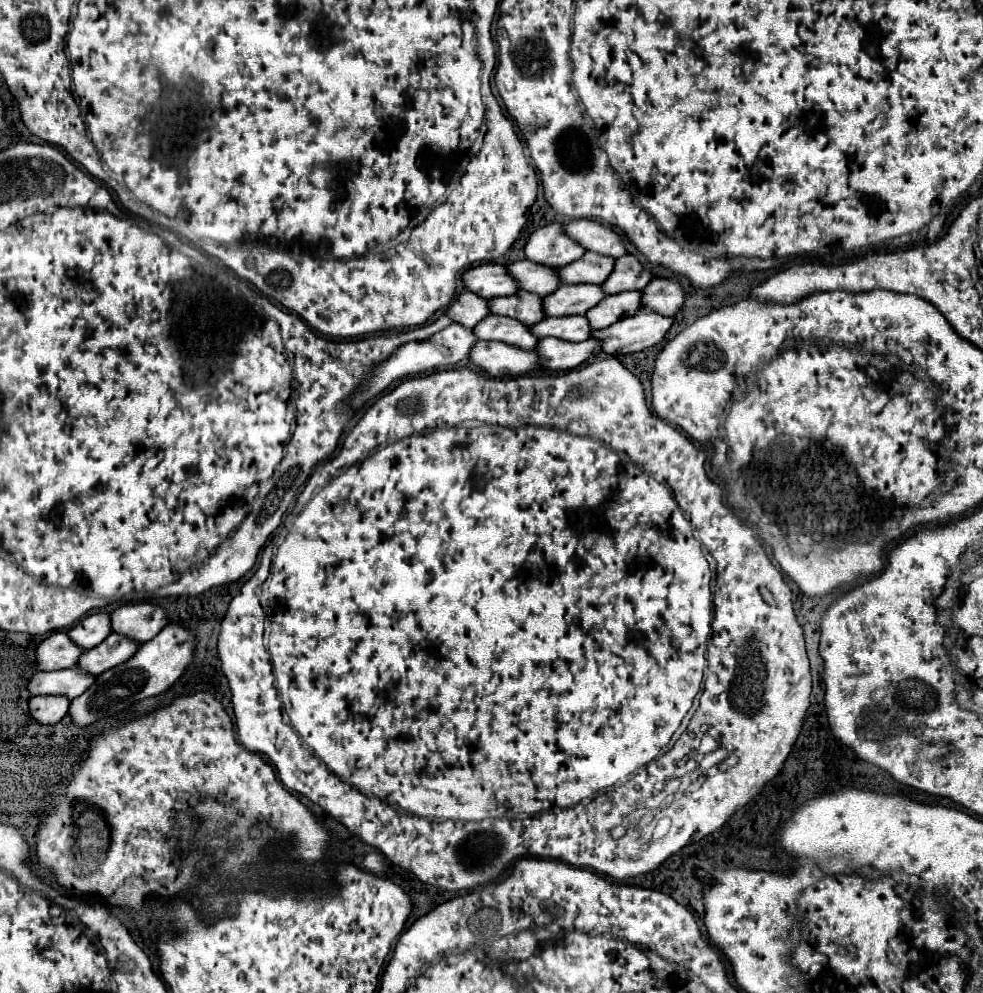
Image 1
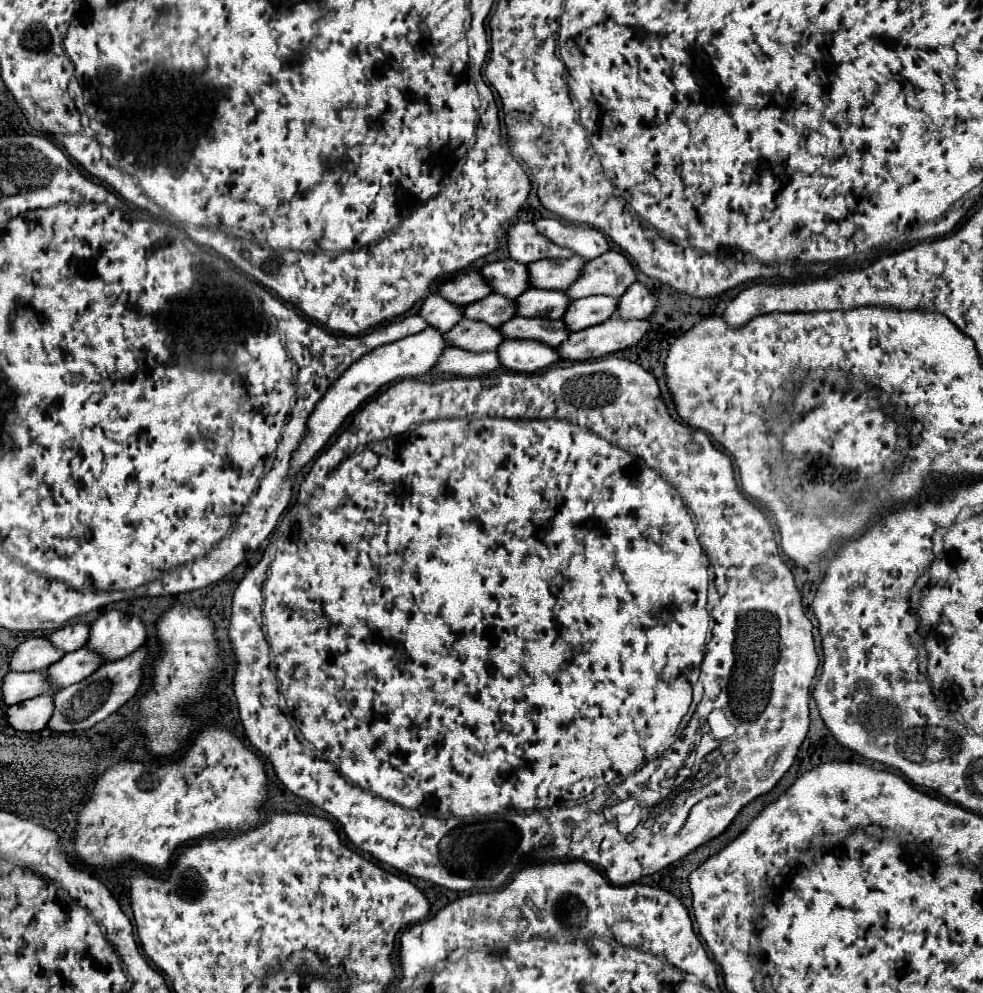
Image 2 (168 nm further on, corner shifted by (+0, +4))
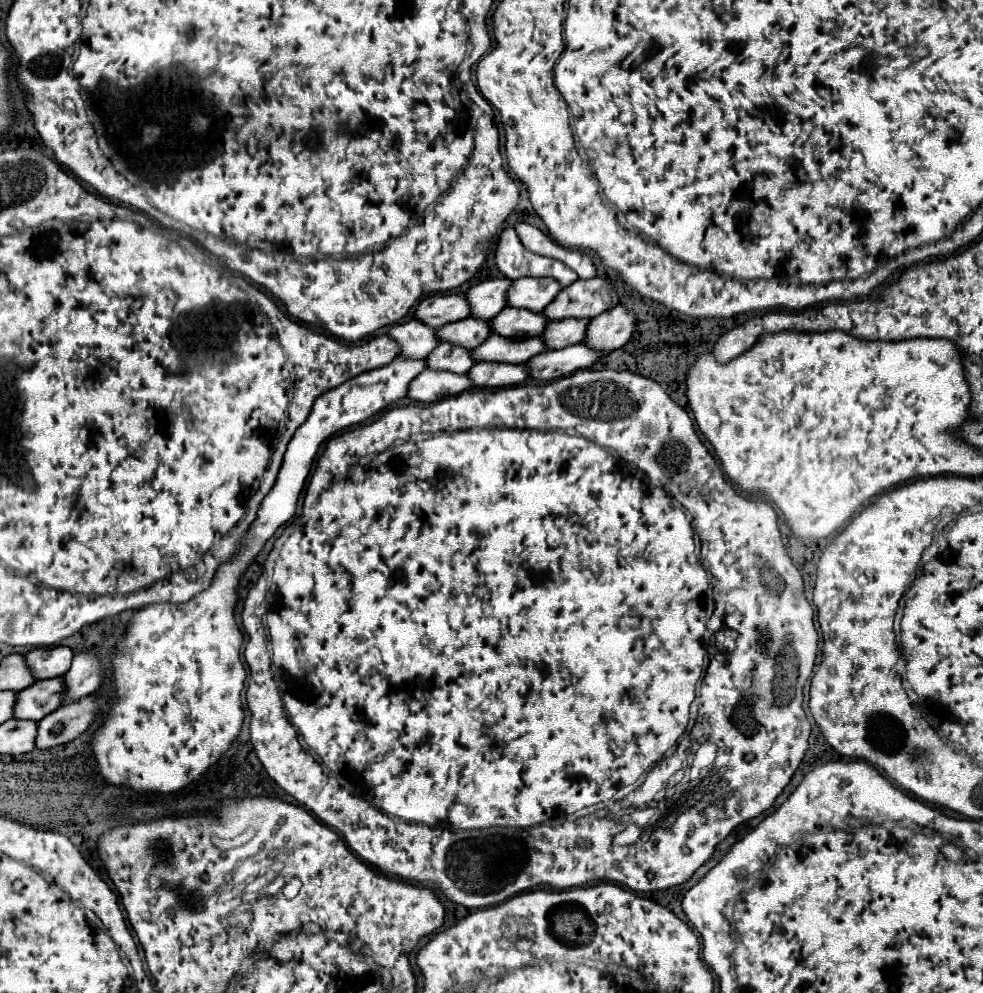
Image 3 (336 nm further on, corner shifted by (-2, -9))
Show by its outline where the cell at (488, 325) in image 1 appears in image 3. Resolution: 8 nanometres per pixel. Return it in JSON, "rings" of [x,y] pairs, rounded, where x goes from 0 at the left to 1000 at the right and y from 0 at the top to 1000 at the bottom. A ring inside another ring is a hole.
{"rings":[[[450,344],[433,359],[433,369],[437,373],[454,373],[454,375],[462,375],[462,377],[474,377],[482,369],[482,363],[478,361],[478,352]]]}

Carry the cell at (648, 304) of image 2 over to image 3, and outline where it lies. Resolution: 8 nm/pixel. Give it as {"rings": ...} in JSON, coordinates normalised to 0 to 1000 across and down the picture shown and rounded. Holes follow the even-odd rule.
{"rings":[[[625,308],[598,324],[594,346],[600,346],[600,350],[619,356],[627,350],[633,350],[641,342],[645,330],[645,318],[635,308]]]}

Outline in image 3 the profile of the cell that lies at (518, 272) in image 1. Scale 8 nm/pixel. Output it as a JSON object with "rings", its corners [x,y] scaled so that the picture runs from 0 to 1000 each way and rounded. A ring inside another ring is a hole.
{"rings":[[[507,280],[507,284],[488,284],[480,288],[472,300],[478,306],[478,318],[484,322],[501,322],[511,310],[515,310],[515,292],[521,284]]]}

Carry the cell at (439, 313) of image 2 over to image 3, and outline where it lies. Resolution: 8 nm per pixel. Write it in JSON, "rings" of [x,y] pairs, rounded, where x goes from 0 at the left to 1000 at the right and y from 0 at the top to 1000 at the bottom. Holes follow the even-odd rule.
{"rings":[[[417,322],[417,324],[409,324],[397,330],[395,338],[407,348],[405,359],[413,359],[413,361],[433,361],[437,352],[444,350],[446,340],[444,340],[444,332],[433,330],[429,324],[425,322]]]}

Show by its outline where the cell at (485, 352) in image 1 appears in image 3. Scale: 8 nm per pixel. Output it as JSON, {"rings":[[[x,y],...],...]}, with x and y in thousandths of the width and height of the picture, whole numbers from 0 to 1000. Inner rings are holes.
{"rings":[[[431,373],[423,383],[417,387],[415,401],[429,407],[446,405],[454,399],[464,399],[466,395],[478,393],[480,385],[474,377],[466,379],[460,375],[444,375],[444,373]]]}

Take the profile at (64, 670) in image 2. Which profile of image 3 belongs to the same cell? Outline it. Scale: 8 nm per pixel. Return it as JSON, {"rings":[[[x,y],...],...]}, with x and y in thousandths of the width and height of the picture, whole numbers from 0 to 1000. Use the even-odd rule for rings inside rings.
{"rings":[[[43,685],[16,699],[14,723],[16,725],[43,725],[47,719],[59,713],[59,697],[63,689],[59,685]]]}

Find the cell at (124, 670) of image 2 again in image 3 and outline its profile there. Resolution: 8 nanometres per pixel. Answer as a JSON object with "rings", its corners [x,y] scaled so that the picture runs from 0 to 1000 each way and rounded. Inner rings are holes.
{"rings":[[[94,701],[79,705],[67,713],[59,713],[39,727],[37,753],[53,753],[79,743],[102,719],[102,711]]]}

